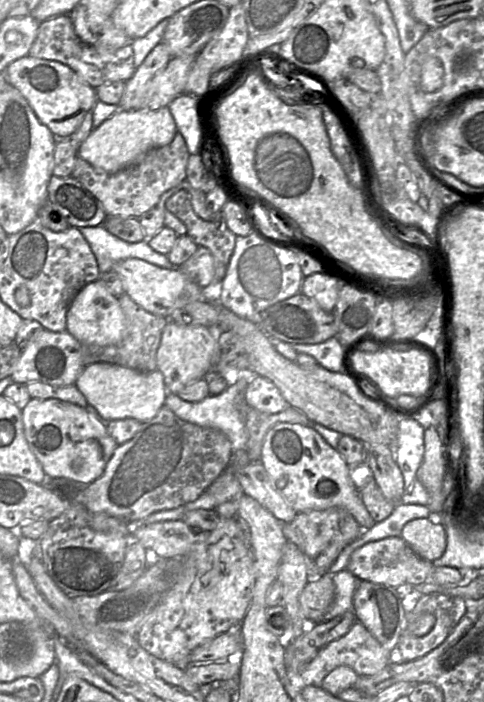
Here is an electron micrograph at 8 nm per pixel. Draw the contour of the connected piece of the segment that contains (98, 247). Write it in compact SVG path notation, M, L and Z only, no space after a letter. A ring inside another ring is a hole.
M103 225L79 230L96 257L100 273L113 271L115 263L129 258L141 259L165 269L175 268L167 255L154 251L145 240L126 242L112 235Z

